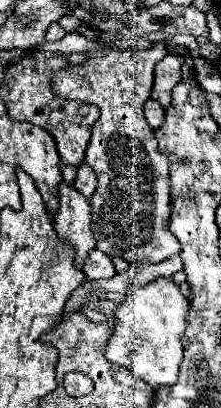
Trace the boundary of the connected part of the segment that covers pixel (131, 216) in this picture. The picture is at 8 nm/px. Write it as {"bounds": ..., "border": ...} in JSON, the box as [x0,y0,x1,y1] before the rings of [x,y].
{"bounds":[53,43,181,263],"border":[[[153,43],[153,47],[137,51],[137,49],[121,49],[121,51],[97,51],[87,53],[91,57],[87,63],[73,65],[61,69],[53,77],[53,91],[65,99],[79,99],[85,103],[93,103],[101,109],[101,117],[93,127],[91,141],[87,147],[85,163],[97,173],[97,189],[91,197],[93,221],[91,231],[97,241],[97,249],[107,253],[109,257],[123,257],[129,263],[161,263],[171,255],[181,251],[181,243],[177,243],[175,235],[169,231],[169,215],[171,215],[171,199],[169,199],[169,161],[157,149],[157,139],[153,135],[151,125],[143,115],[143,105],[151,97],[153,89],[153,69],[167,55],[165,45]]]}

